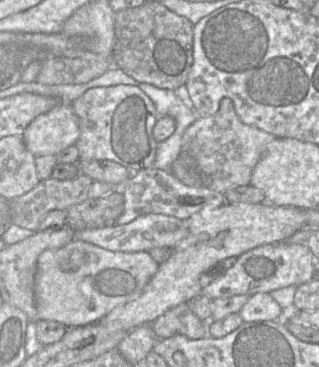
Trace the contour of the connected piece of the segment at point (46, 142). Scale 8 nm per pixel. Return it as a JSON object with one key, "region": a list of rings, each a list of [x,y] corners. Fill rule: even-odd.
{"region":[[[61,102],[37,116],[22,137],[26,148],[35,157],[56,155],[74,145],[80,135],[79,121],[70,103]]]}

